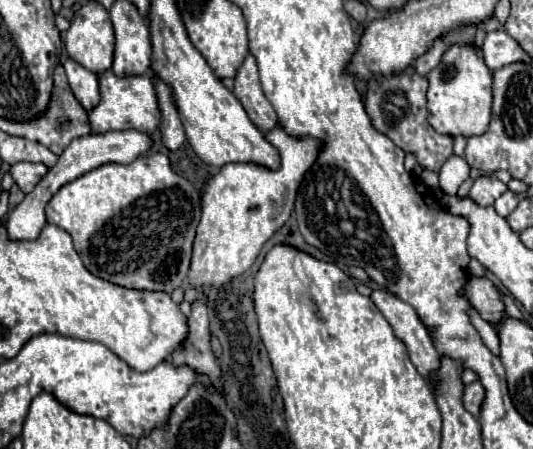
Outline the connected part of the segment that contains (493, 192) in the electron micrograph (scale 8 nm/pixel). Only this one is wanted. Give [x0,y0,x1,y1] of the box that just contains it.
[470,175,508,205]

